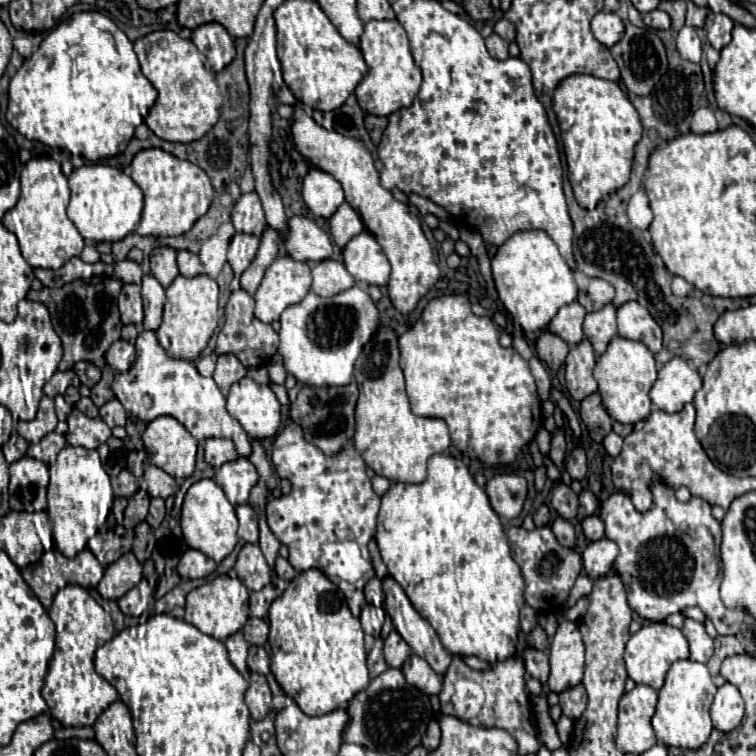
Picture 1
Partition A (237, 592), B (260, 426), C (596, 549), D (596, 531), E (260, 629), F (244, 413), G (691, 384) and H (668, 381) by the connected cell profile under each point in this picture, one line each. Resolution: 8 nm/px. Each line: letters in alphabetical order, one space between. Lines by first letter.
A
B F
C
D
E
G H

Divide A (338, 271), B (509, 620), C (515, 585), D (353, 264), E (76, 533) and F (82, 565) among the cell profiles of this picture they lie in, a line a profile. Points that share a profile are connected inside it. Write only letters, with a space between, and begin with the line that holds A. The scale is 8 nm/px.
A
B C
D
E
F

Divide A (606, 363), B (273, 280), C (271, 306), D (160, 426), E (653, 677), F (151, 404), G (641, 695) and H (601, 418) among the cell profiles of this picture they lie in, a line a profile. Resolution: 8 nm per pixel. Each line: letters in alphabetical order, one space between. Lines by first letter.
A
B C
D
E
F
G
H

